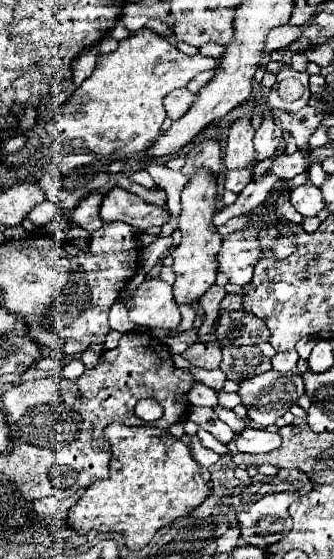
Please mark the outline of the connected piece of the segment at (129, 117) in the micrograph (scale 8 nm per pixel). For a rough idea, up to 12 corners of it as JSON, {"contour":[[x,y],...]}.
{"contour":[[156,31],[122,39],[64,109],[40,119],[92,153],[160,137],[164,97],[220,57]]}

